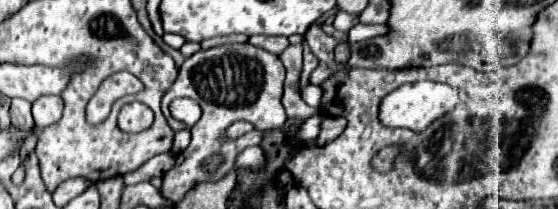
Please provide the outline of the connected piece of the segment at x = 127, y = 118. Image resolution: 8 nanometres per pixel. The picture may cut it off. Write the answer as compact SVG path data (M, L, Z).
M142 103L124 105L118 115L118 129L124 133L138 133L152 125L152 111Z

